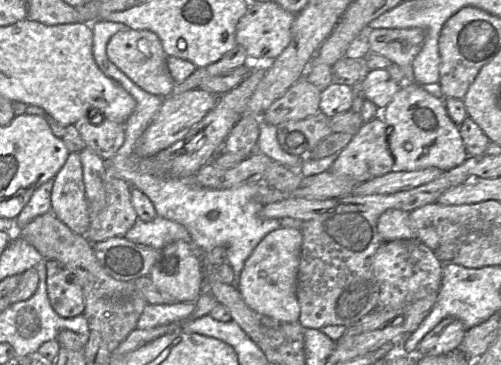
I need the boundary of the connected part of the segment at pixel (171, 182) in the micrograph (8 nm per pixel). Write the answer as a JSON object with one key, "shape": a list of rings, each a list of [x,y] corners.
{"shape":[[[99,20],[91,24],[93,32],[93,57],[99,69],[109,78],[120,84],[136,101],[132,114],[124,123],[125,140],[116,153],[106,160],[108,171],[125,181],[132,187],[140,189],[153,203],[158,216],[181,224],[189,232],[192,242],[197,247],[211,251],[216,246],[223,246],[227,251],[226,262],[234,271],[232,285],[237,288],[241,271],[245,261],[251,255],[259,242],[270,232],[282,228],[279,219],[266,218],[262,209],[266,205],[261,201],[267,188],[271,186],[264,183],[246,184],[231,189],[208,189],[194,183],[194,175],[179,178],[172,176],[158,176],[142,172],[135,154],[135,146],[158,114],[163,98],[151,94],[128,78],[107,57],[106,46],[116,32],[129,29],[128,26],[118,22]]]}

